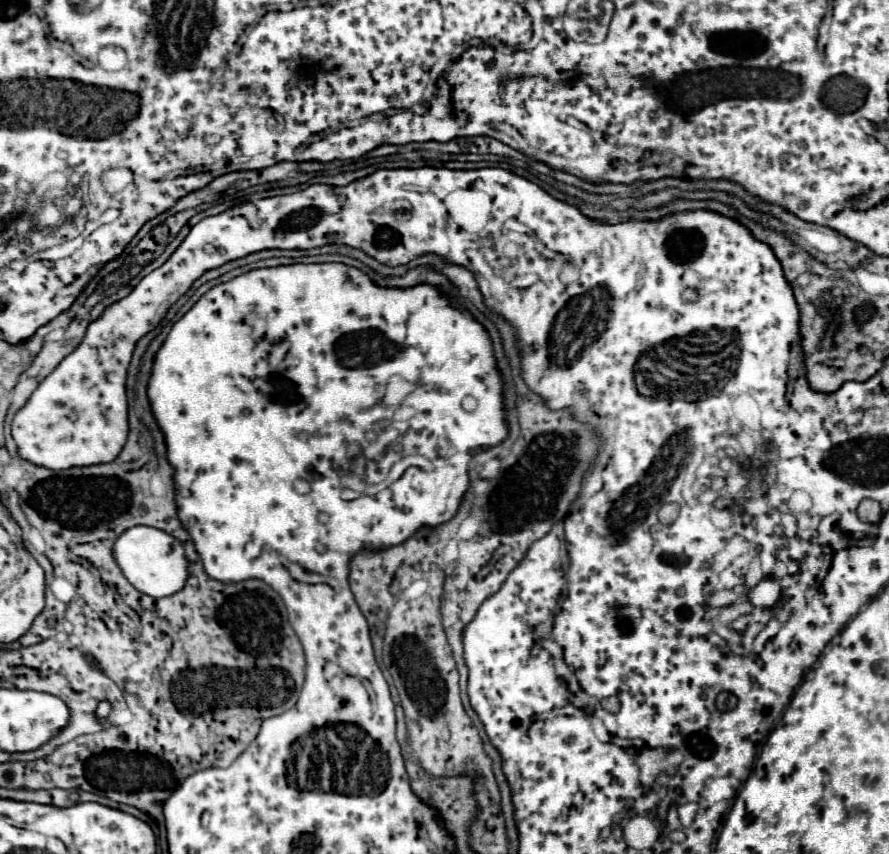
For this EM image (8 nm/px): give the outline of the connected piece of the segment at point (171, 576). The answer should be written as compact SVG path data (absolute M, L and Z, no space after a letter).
M137 525L137 527L127 529L115 541L113 557L121 573L127 577L127 581L137 591L151 597L169 597L181 591L181 587L185 587L185 579L189 577L187 573L189 563L185 563L185 553L183 553L181 543L177 543L177 539L173 539L169 533L155 527Z

